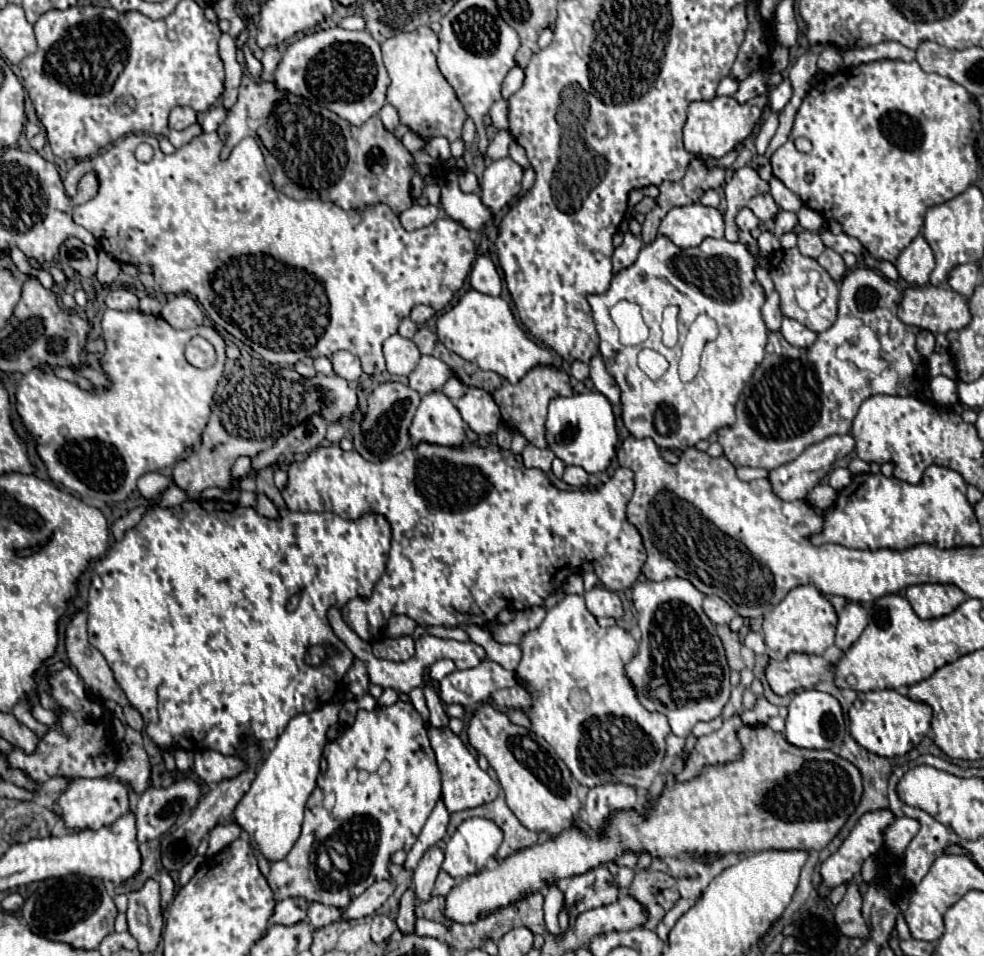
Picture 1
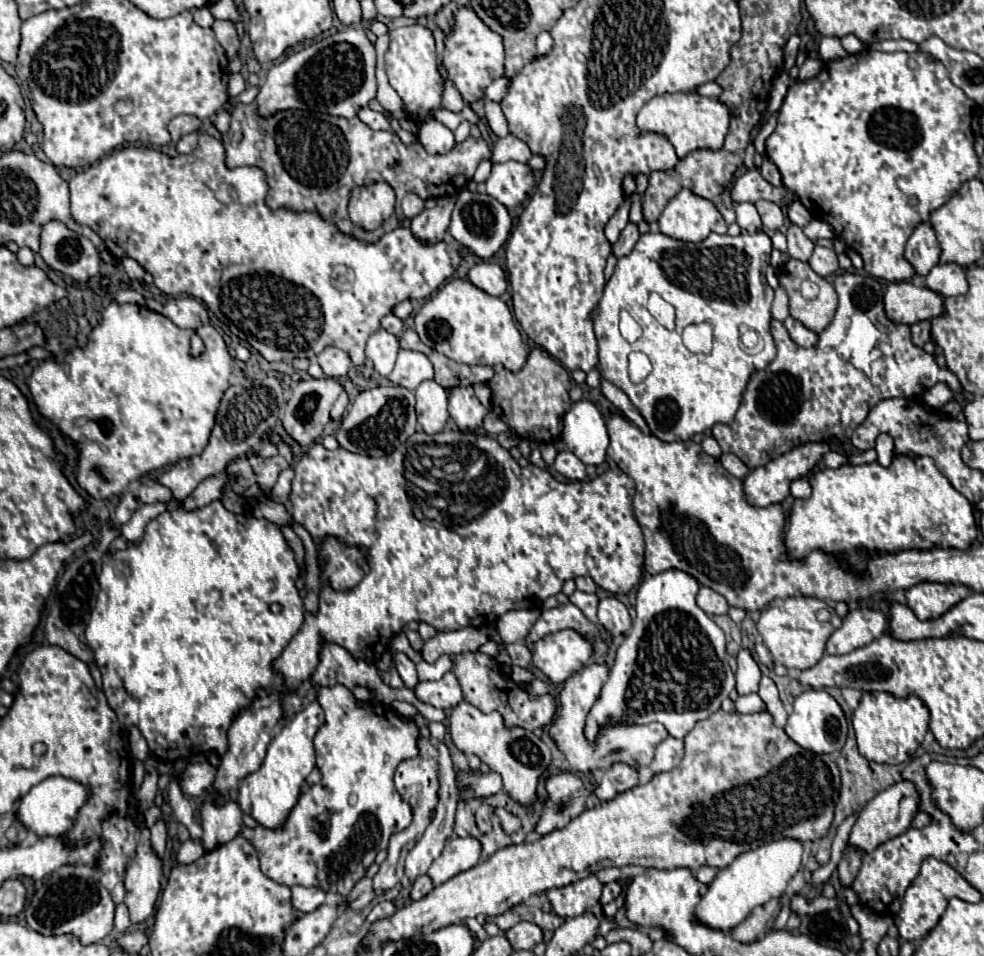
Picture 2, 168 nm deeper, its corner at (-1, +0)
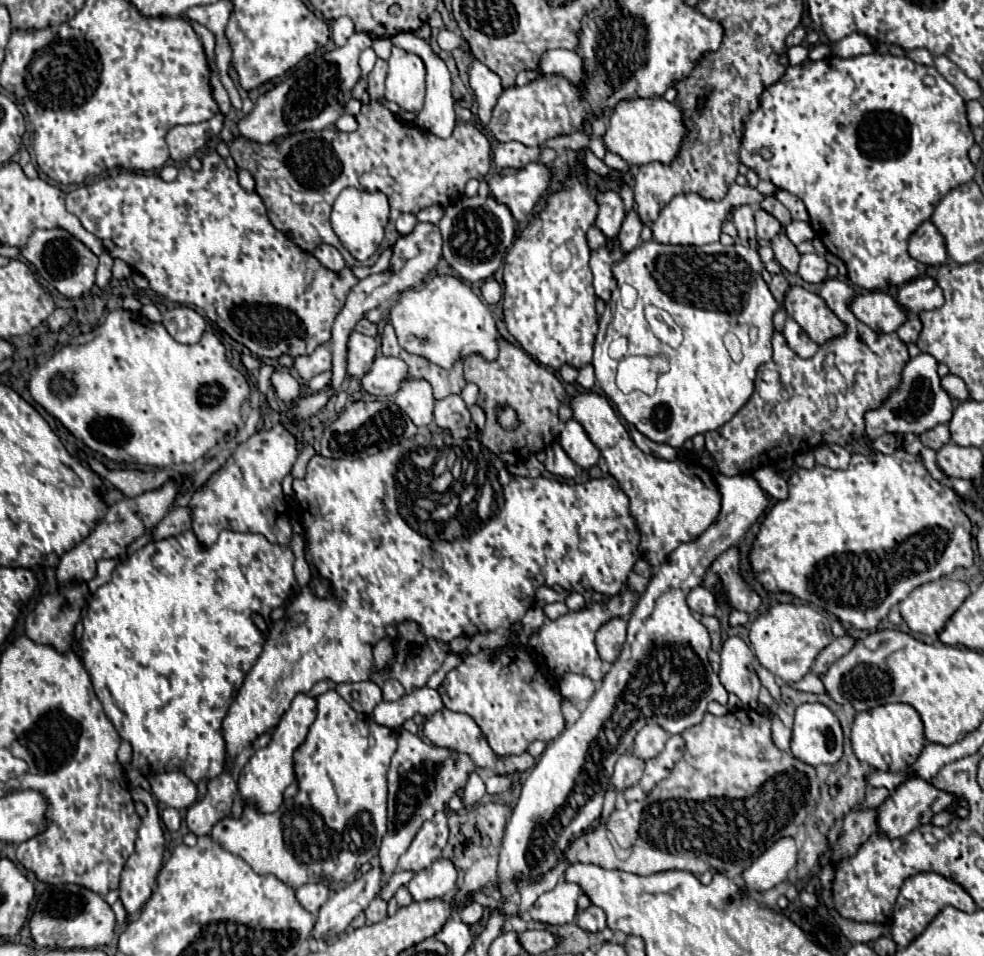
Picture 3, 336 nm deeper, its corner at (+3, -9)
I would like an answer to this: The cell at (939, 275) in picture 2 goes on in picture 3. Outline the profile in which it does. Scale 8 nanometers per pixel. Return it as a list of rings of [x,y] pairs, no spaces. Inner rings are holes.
[[[922,276],[902,286],[896,292],[896,302],[906,312],[922,312],[922,310],[934,310],[942,306],[944,298],[940,286],[930,276]]]

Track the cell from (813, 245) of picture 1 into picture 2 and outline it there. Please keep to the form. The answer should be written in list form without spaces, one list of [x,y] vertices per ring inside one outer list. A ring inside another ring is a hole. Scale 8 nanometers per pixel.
[[[790,225],[786,231],[788,237],[788,255],[800,261],[808,261],[810,253],[814,251],[814,241],[804,235],[804,231],[798,225]]]

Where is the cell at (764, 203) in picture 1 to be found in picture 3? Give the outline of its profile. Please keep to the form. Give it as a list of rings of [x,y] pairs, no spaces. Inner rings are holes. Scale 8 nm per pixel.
[[[756,208],[754,218],[756,218],[756,230],[758,230],[758,238],[762,238],[762,240],[770,240],[770,238],[774,238],[778,232],[782,232],[780,222],[778,222],[774,216],[770,216],[766,210]]]

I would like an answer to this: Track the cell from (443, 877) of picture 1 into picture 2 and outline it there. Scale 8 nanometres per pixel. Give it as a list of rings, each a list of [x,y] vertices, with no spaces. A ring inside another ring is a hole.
[[[420,875],[412,887],[412,901],[420,901],[422,897],[426,897],[426,893],[430,893],[430,889],[434,889],[434,883],[430,881],[430,877]]]

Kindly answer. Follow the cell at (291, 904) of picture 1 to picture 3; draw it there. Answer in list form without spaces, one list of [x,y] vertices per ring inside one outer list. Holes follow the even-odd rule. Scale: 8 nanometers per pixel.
[[[312,882],[312,884],[300,886],[296,890],[298,902],[312,914],[316,914],[320,910],[320,906],[328,900],[328,896],[330,896],[330,888],[322,882]]]

